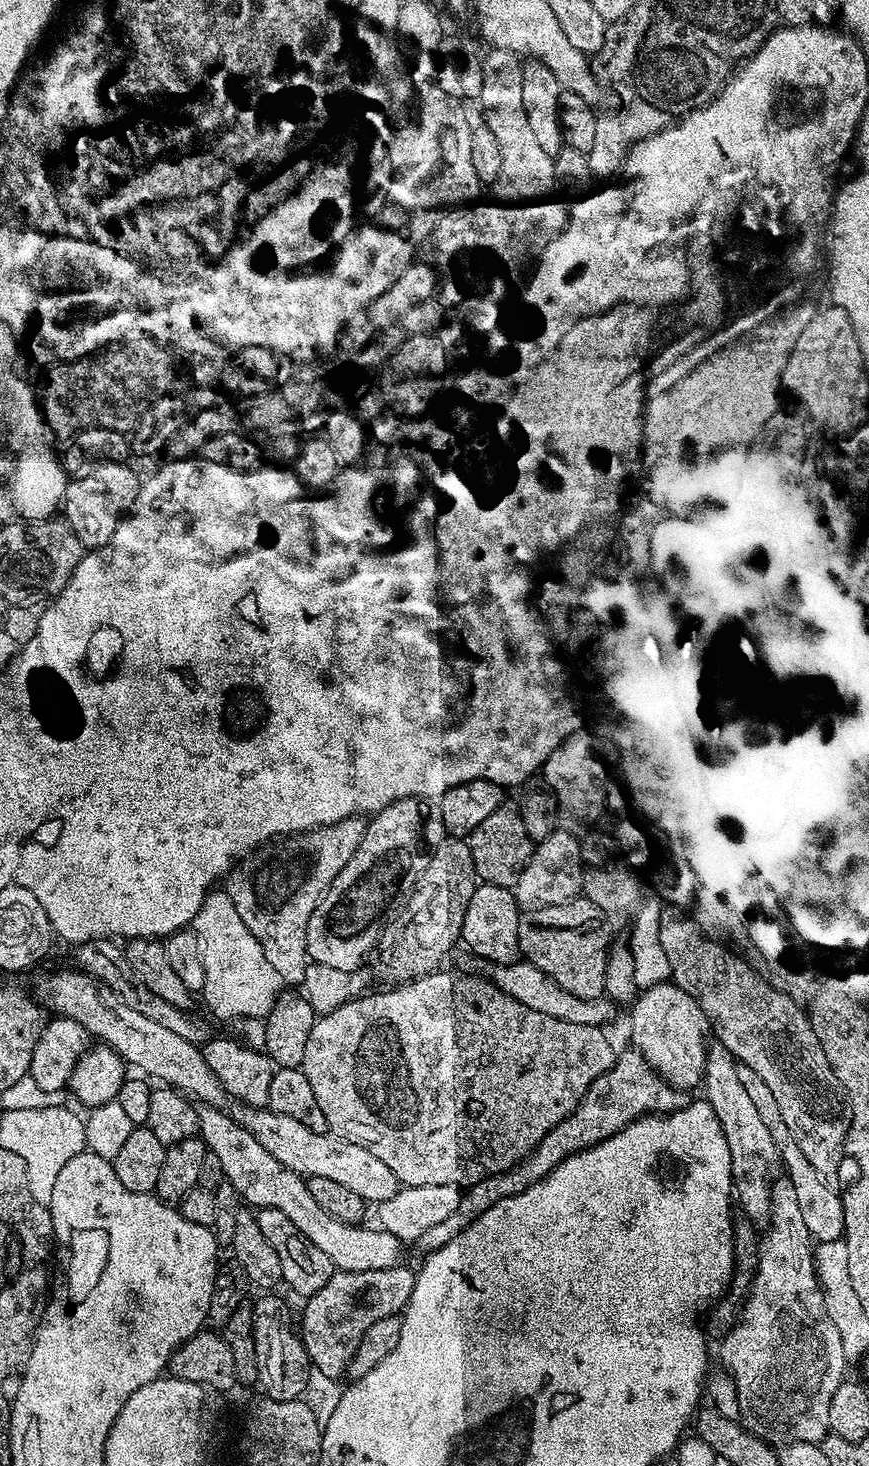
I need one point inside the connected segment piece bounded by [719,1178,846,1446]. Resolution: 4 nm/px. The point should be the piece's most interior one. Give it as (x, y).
(784, 1356)

